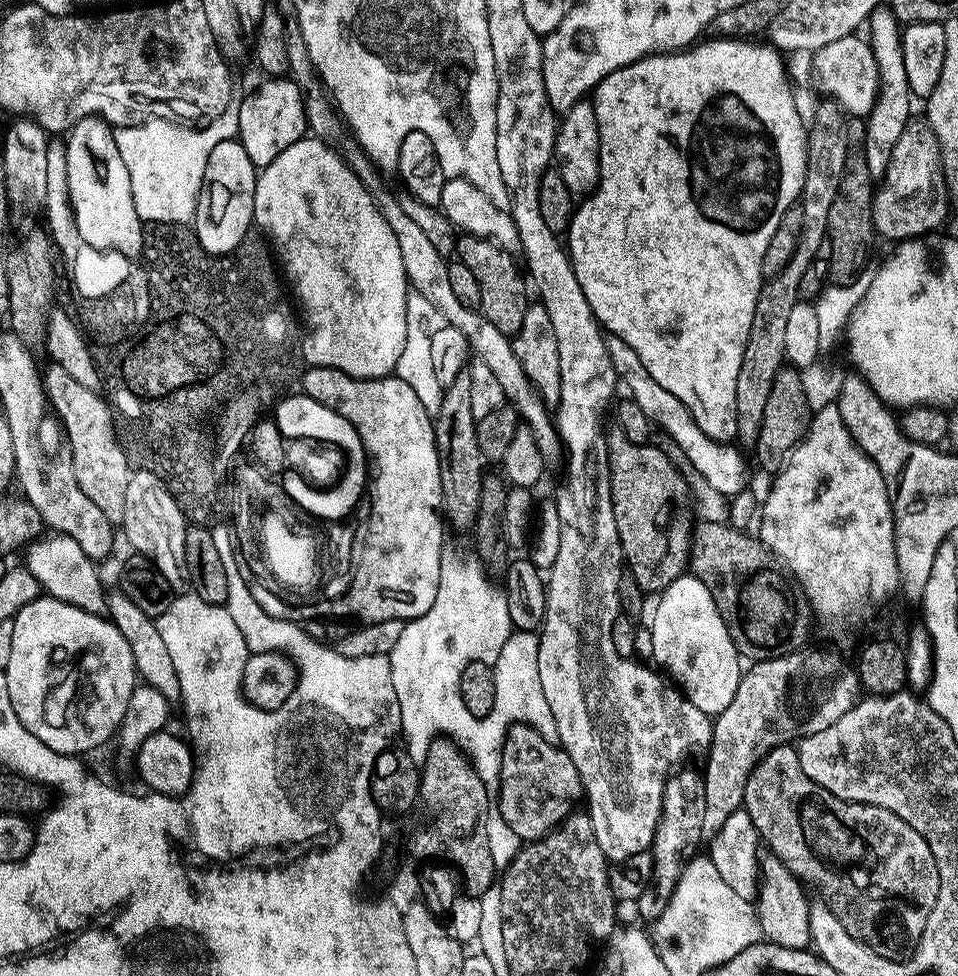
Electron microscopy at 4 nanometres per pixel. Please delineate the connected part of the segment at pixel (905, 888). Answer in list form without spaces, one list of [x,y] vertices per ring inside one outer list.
[[[791,743],[780,744],[778,747],[770,749],[754,766],[752,773],[746,778],[742,806],[750,814],[750,822],[754,822],[756,833],[760,835],[763,847],[774,853],[786,866],[786,870],[792,872],[793,876],[797,876],[809,889],[812,887],[820,895],[817,897],[832,911],[834,918],[838,918],[838,922],[842,922],[849,937],[856,944],[866,945],[872,951],[873,957],[886,960],[903,957],[920,939],[922,930],[926,930],[926,918],[930,918],[930,910],[934,910],[936,901],[936,863],[934,854],[930,854],[930,846],[926,846],[926,838],[922,838],[922,834],[918,834],[918,830],[914,830],[914,826],[910,826],[905,820],[898,818],[898,814],[894,814],[882,806],[853,804],[850,800],[843,800],[830,794],[830,790],[826,790],[810,778],[806,778],[800,765],[800,755]]]

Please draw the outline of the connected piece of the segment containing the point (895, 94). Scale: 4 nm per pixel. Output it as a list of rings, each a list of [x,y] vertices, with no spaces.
[[[881,4],[874,9],[868,19],[869,26],[874,62],[878,62],[880,93],[874,102],[874,110],[870,110],[870,114],[866,117],[864,153],[866,170],[870,170],[874,178],[883,178],[890,166],[890,154],[894,154],[894,146],[898,146],[898,138],[902,138],[902,130],[906,130],[909,120],[913,119],[914,97],[906,82],[906,62],[902,62],[902,26],[891,7]]]

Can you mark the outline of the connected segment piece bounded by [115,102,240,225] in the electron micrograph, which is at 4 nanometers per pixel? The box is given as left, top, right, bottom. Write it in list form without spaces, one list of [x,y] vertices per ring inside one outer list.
[[[233,102],[218,118],[207,121],[203,126],[185,126],[170,120],[148,120],[144,124],[133,124],[131,128],[116,128],[118,154],[130,170],[130,190],[134,194],[134,210],[138,210],[141,221],[152,224],[183,224],[196,219],[196,201],[204,187],[204,171],[210,158],[210,150],[223,140],[235,140],[238,136],[239,103]]]

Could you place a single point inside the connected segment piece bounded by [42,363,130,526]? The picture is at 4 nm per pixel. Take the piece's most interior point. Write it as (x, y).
(99, 463)

